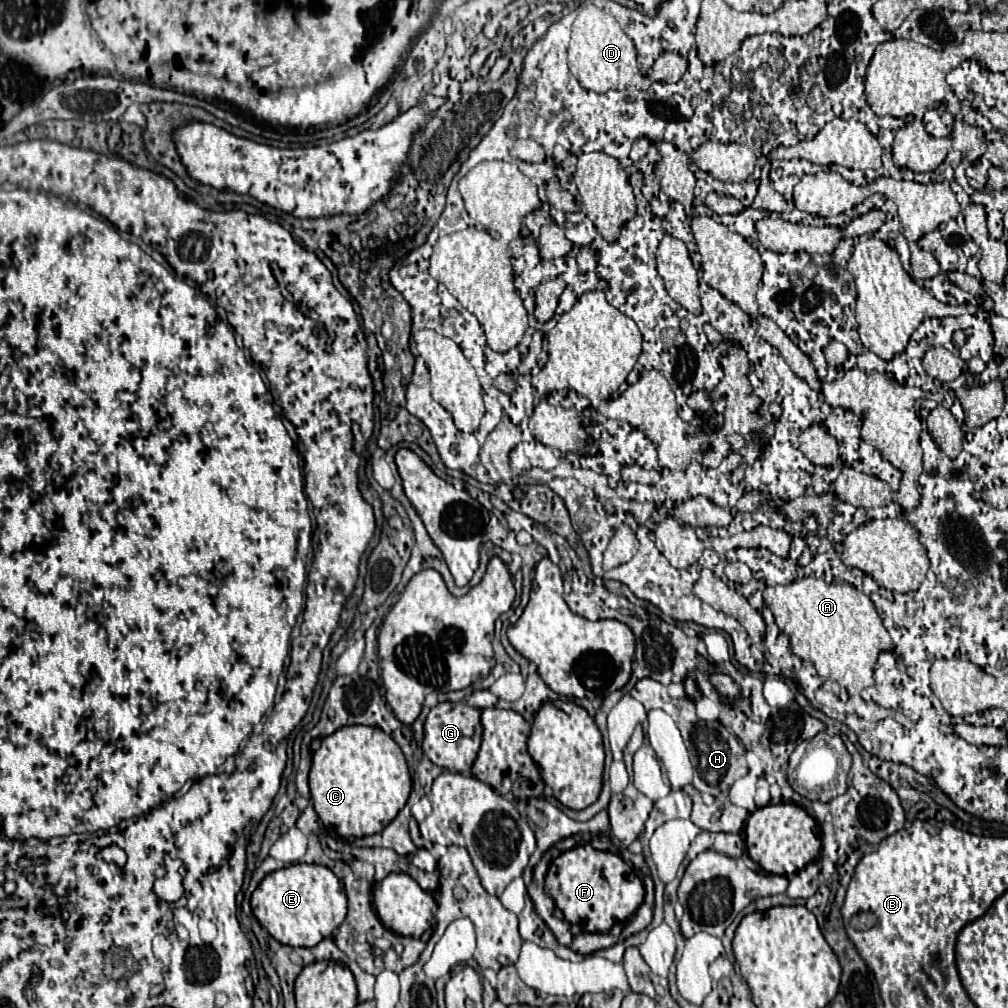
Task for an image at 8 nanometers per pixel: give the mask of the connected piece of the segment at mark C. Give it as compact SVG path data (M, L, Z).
M366 725L342 727L336 733L324 737L320 749L312 757L312 769L310 769L312 805L320 821L342 839L360 839L382 831L382 827L386 827L386 823L390 823L390 819L394 819L394 815L398 815L398 811L406 805L410 789L412 789L412 777L402 749L390 735L386 735L378 727L366 727Z

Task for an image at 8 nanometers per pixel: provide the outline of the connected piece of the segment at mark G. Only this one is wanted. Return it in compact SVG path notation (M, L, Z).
M438 703L434 709L430 709L426 723L424 723L424 755L442 769L456 769L458 773L470 773L472 763L480 751L482 743L482 723L480 723L480 711L460 703Z

